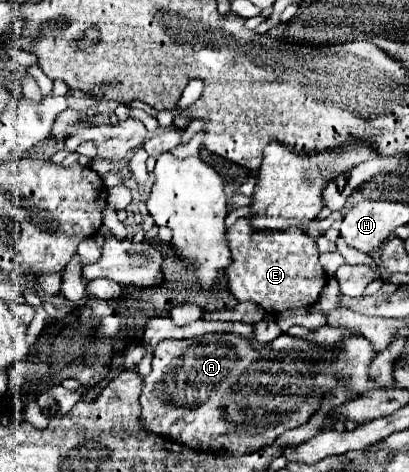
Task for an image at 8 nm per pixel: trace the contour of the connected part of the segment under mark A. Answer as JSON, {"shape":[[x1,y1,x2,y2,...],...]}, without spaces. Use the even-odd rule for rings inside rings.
{"shape":[[211,333,195,339,163,339,155,349,151,373,143,377,141,425,143,431,149,431,157,437,165,437,173,443,181,443,189,449,211,449,229,455,253,453,271,445,287,429,305,425,311,415,319,409,321,393,327,387,345,383,359,395,375,389,375,383,367,379,367,369,373,357,375,351,371,349,371,343,363,337,347,339,343,349,337,351,321,351,309,347,309,351,299,353,257,349,247,339,241,339,231,333]]}

